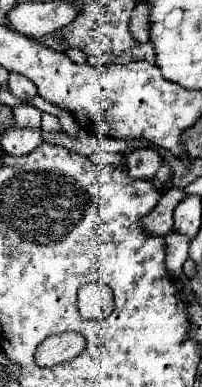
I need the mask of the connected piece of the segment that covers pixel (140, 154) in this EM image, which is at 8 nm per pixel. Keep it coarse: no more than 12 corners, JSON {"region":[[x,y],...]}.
{"region":[[137,149],[125,157],[129,175],[153,179],[163,165],[153,149]]}

